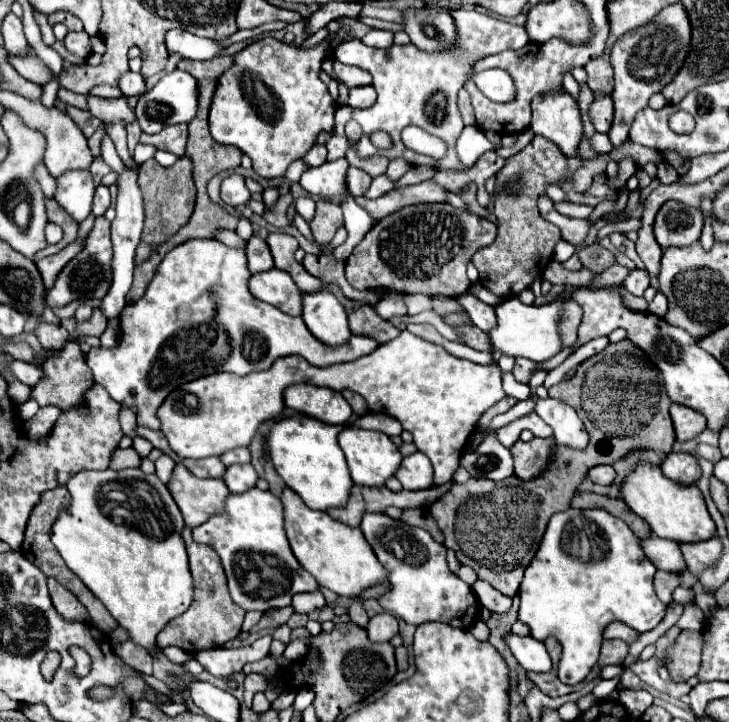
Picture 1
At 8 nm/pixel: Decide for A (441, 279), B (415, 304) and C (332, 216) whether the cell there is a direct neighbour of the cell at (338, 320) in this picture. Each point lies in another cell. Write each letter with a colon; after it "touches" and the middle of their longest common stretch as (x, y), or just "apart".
A: apart
B: apart
C: apart

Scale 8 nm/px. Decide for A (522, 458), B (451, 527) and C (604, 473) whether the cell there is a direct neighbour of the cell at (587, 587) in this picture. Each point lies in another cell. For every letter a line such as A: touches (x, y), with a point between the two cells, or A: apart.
A: apart
B: touches (539, 545)
C: apart

